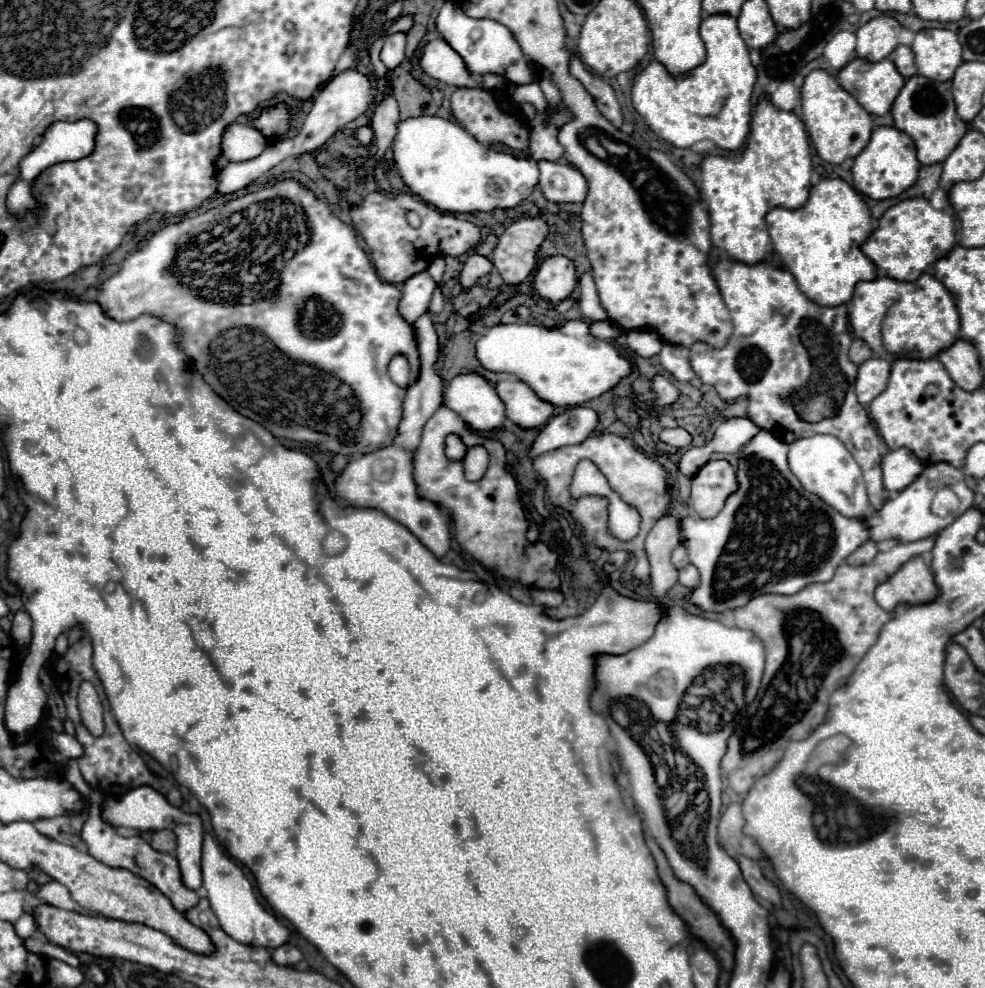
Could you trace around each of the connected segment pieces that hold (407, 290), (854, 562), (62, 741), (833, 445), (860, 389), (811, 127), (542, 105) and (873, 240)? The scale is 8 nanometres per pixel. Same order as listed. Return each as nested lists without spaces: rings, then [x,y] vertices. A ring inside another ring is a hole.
[[[428,272],[414,274],[412,278],[408,278],[408,282],[402,284],[402,298],[398,310],[408,324],[414,324],[414,320],[428,310],[434,288],[436,284]]]
[[[866,542],[864,546],[860,546],[856,552],[852,552],[848,558],[846,558],[846,564],[850,566],[864,566],[868,562],[872,562],[872,558],[878,554],[878,548],[874,542]]]
[[[60,732],[60,734],[52,734],[52,746],[56,746],[56,750],[64,756],[64,758],[78,758],[82,756],[82,746],[80,742],[66,734],[66,732]]]
[[[816,434],[810,438],[794,440],[788,450],[788,466],[808,492],[822,498],[840,514],[850,518],[860,518],[870,514],[872,506],[868,502],[866,484],[864,484],[860,466],[856,464],[852,454],[846,450],[846,446],[838,438],[828,434]]]
[[[870,358],[858,366],[856,378],[856,394],[858,402],[868,406],[888,384],[890,362],[882,358]]]
[[[812,70],[802,86],[802,120],[818,156],[830,164],[840,164],[846,158],[858,156],[872,134],[872,116],[848,94],[834,76],[824,70]]]
[[[532,82],[532,84],[526,84],[526,86],[516,86],[512,98],[522,104],[522,102],[530,102],[534,108],[536,108],[536,114],[544,112],[546,110],[546,98],[538,86],[538,82]]]
[[[906,198],[888,208],[878,228],[868,236],[860,250],[876,264],[879,276],[890,276],[896,280],[916,280],[932,262],[948,254],[956,244],[956,220],[952,214],[936,210],[924,198]]]

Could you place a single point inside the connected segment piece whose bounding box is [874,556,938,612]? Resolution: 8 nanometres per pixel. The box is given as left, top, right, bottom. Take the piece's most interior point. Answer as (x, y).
(913, 583)

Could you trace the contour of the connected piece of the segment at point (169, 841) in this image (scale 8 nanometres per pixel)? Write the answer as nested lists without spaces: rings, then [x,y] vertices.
[[[158,830],[152,834],[152,848],[166,852],[166,854],[174,854],[176,852],[176,836],[170,830]]]

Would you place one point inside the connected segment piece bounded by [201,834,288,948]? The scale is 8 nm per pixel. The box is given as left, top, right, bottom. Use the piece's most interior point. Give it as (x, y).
(231, 895)

